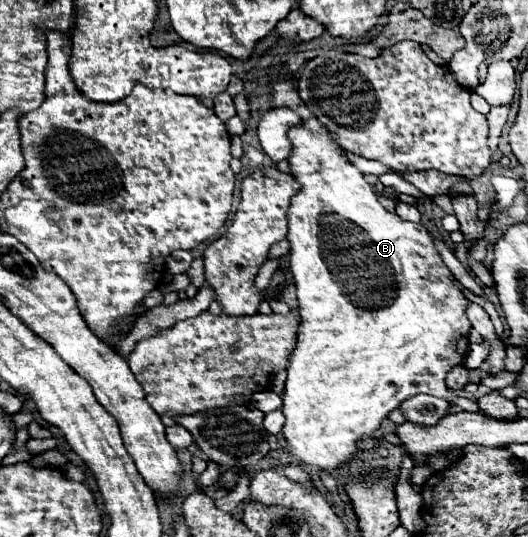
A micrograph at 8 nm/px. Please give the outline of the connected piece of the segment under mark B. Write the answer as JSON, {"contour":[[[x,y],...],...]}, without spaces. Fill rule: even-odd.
{"contour":[[[272,66],[270,68],[270,84],[272,84],[272,106],[288,106],[292,110],[296,110],[304,124],[298,128],[292,128],[290,140],[294,144],[292,154],[288,158],[290,168],[294,178],[302,184],[300,192],[296,194],[296,198],[292,198],[292,206],[288,210],[288,240],[290,240],[290,272],[298,290],[298,312],[300,312],[300,328],[298,328],[298,336],[296,336],[296,348],[290,356],[290,364],[288,364],[288,380],[286,380],[286,392],[284,392],[284,416],[286,416],[286,424],[284,424],[284,436],[288,442],[288,452],[292,456],[296,456],[296,460],[300,464],[312,464],[318,466],[322,470],[338,470],[342,464],[346,464],[356,452],[356,440],[360,436],[366,436],[374,430],[380,428],[382,420],[388,416],[388,412],[392,412],[394,408],[400,406],[400,402],[404,402],[404,398],[412,398],[416,394],[430,394],[430,396],[442,396],[454,404],[458,404],[462,410],[466,412],[476,412],[478,406],[476,402],[467,398],[454,398],[454,392],[446,388],[446,374],[458,366],[464,364],[468,350],[470,350],[470,342],[468,342],[468,332],[472,328],[468,316],[466,316],[466,308],[468,308],[468,298],[464,296],[462,288],[456,284],[456,278],[452,276],[452,272],[448,270],[448,266],[442,262],[436,246],[434,246],[434,238],[432,234],[422,226],[422,224],[412,224],[402,220],[398,214],[388,212],[376,198],[372,186],[364,180],[362,172],[356,170],[356,166],[352,166],[344,154],[342,148],[336,146],[336,142],[332,142],[332,136],[324,130],[324,126],[320,126],[316,122],[316,118],[312,118],[310,110],[304,106],[304,102],[300,100],[300,96],[296,94],[296,86],[292,82],[292,76],[280,76],[282,66]]]}

